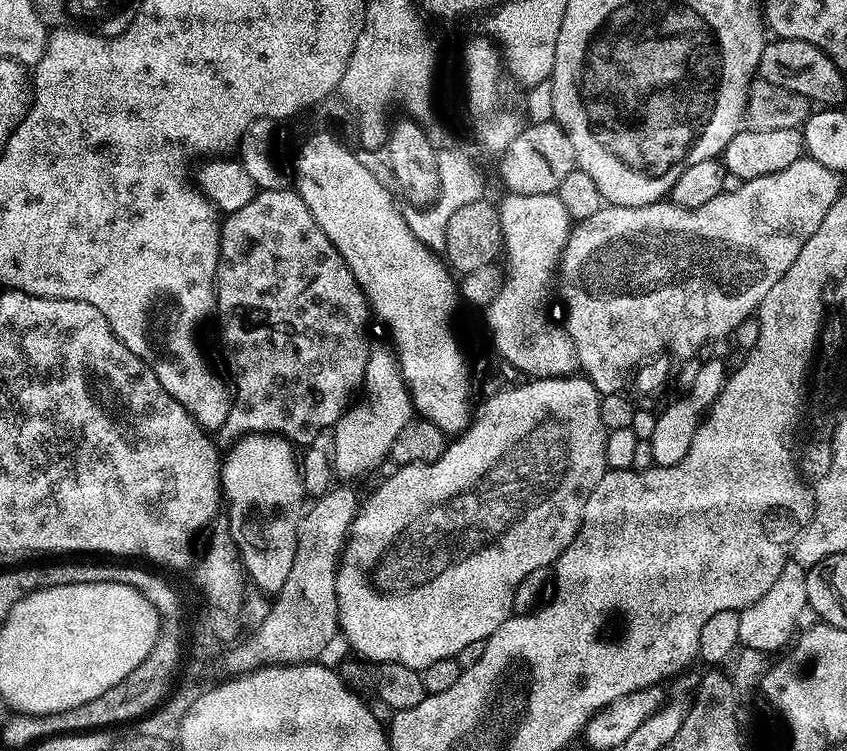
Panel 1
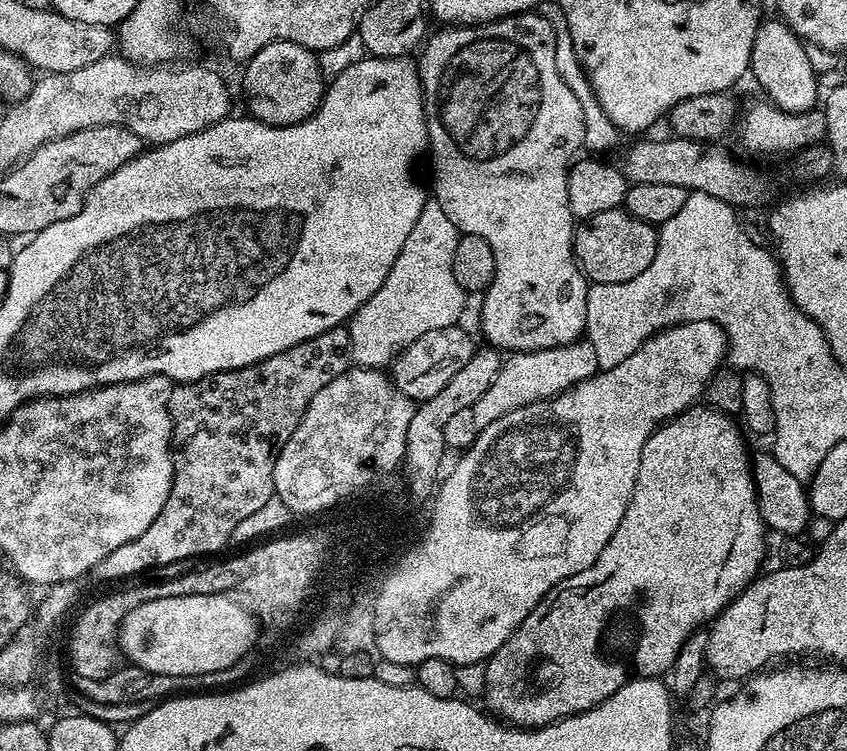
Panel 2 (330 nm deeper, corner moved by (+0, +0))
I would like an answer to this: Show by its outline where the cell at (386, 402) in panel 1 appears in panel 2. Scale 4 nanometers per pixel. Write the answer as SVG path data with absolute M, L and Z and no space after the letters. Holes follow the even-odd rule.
M435 198L425 199L422 214L414 222L414 230L406 234L406 242L386 274L386 282L353 314L347 325L348 338L353 345L363 340L400 340L407 342L422 338L435 328L450 328L464 312L466 293L454 282L454 246L461 233L450 222L446 210Z

